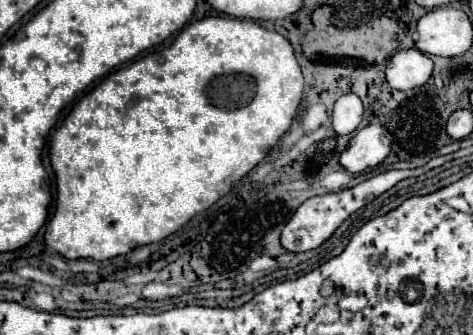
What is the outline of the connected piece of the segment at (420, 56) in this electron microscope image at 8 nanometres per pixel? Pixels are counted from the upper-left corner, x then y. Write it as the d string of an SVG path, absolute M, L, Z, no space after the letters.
M416 48L400 50L386 62L386 80L396 90L412 90L424 86L432 76L434 62L430 54Z

